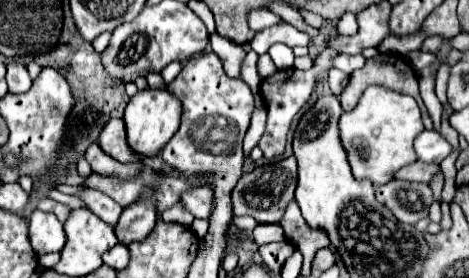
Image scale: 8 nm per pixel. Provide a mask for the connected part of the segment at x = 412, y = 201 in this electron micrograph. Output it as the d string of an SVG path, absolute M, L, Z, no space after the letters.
M392 179L376 189L376 199L386 205L398 221L416 225L420 219L428 217L432 191L428 185L422 183Z

